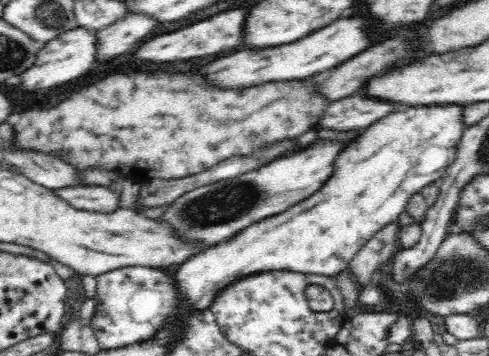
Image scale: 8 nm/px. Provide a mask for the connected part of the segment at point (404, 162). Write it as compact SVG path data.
M412 106L406 112L394 112L372 124L354 144L350 144L340 154L334 174L312 198L306 198L304 202L284 212L251 224L230 239L189 258L182 266L177 266L171 275L179 286L179 294L185 300L185 306L193 310L209 308L220 290L250 274L291 271L338 276L349 267L355 254L376 232L397 221L398 215L406 211L414 194L420 193L429 184L437 183L446 174L448 166L456 162L458 146L464 138L466 127L462 106Z

